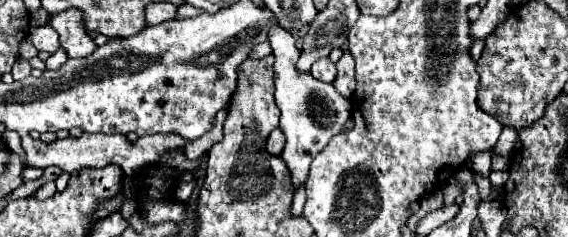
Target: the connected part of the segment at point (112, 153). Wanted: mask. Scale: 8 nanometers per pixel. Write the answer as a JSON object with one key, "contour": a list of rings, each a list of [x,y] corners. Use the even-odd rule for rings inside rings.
{"contour":[[[228,105],[216,113],[214,117],[214,127],[204,133],[202,137],[194,139],[194,141],[182,141],[182,137],[174,137],[174,133],[156,133],[156,135],[146,135],[146,137],[138,137],[134,143],[128,141],[128,137],[122,137],[118,133],[110,135],[110,137],[102,137],[100,135],[92,135],[92,133],[82,133],[80,137],[66,137],[66,139],[56,139],[52,143],[44,143],[44,141],[36,141],[32,137],[22,137],[22,149],[26,155],[26,165],[30,167],[50,167],[56,165],[62,171],[74,173],[82,167],[106,167],[110,163],[120,165],[122,171],[126,175],[136,175],[142,167],[152,165],[154,161],[158,161],[158,157],[164,157],[166,153],[174,151],[174,149],[182,149],[186,153],[186,159],[200,159],[204,153],[210,151],[212,145],[216,145],[218,141],[222,141],[222,123],[226,119],[228,113]]]}

